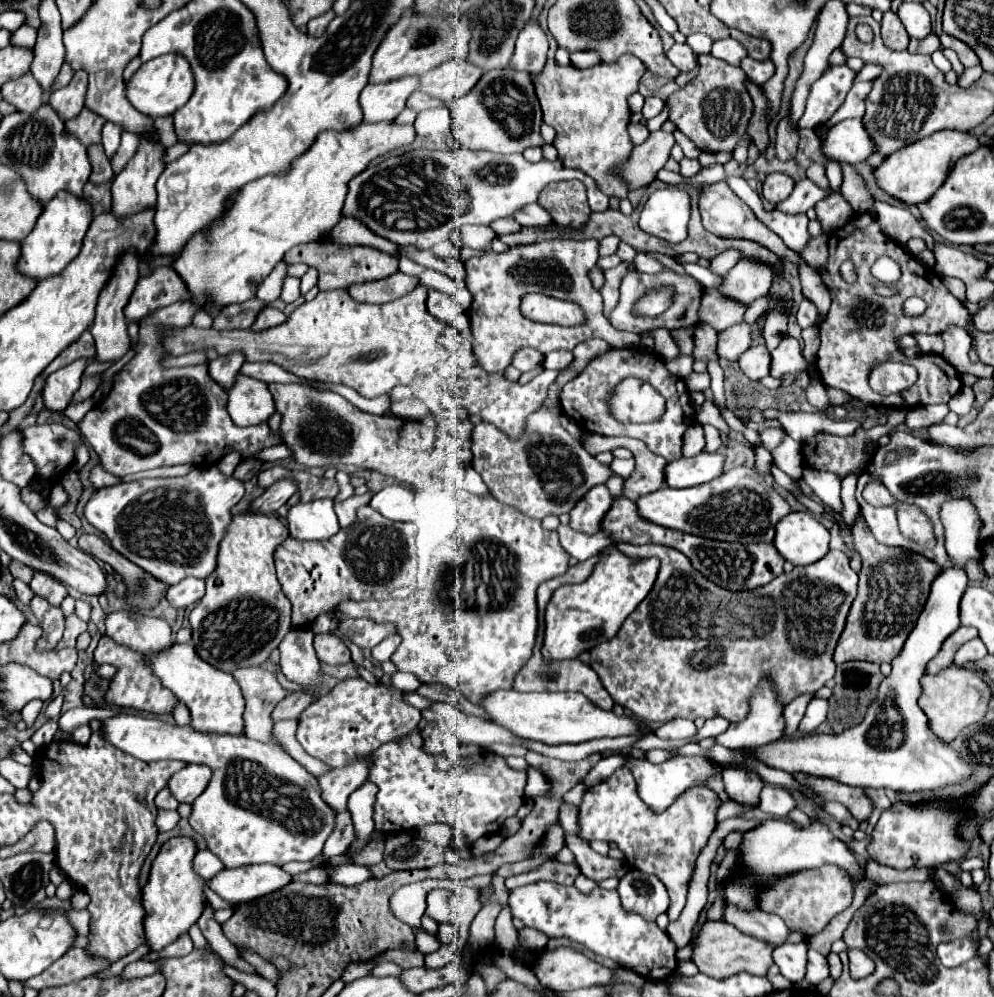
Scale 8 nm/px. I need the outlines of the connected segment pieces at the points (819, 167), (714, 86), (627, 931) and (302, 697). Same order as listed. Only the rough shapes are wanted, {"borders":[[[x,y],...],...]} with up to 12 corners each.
{"borders":[[[813,163],[807,177],[827,189],[829,179],[823,163]],[[699,55],[667,103],[701,151],[731,153],[753,101],[745,73]],[[517,887],[511,915],[647,981],[675,973],[675,943],[617,891]],[[297,691],[279,701],[271,713],[273,723],[297,719],[315,699]]]}

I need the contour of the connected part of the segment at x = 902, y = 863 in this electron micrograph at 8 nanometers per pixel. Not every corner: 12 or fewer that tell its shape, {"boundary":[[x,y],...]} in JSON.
{"boundary":[[893,805],[869,855],[893,869],[961,859],[959,815]]}

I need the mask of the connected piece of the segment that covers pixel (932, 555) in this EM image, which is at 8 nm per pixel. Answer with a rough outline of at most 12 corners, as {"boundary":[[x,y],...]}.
{"boundary":[[937,535],[933,549],[921,549],[941,567],[951,567],[951,557],[945,551],[945,535]]}

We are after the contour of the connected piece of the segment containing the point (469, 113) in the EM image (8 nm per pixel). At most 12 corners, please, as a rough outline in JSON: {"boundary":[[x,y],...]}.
{"boundary":[[487,71],[451,103],[463,149],[545,145],[529,73]]}

